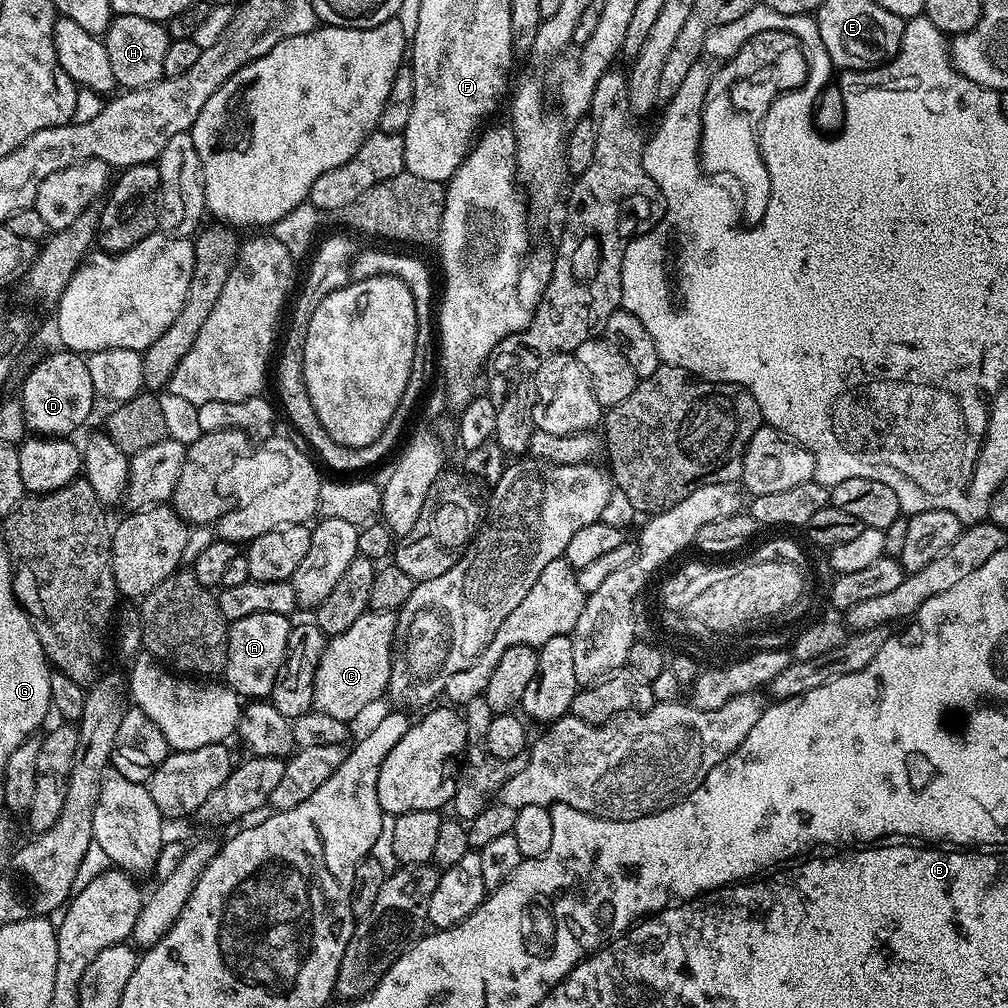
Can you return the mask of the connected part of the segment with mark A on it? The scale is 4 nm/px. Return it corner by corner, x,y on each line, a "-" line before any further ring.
250,614
250,618
238,618
229,623
223,679
228,687
236,691
237,696
241,698
271,697
274,678
278,678
278,670
282,666
284,655
288,653
288,635
291,629
289,617
282,614

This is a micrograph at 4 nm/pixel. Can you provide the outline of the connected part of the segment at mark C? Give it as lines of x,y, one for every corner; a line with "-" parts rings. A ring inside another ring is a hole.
366,611
359,616
342,634
331,637
325,643
324,653
318,662
318,670
314,674
314,690
312,694
313,709
322,714
330,714
330,718
338,718
352,722
359,712
364,712
379,696
388,691
392,650
396,639
396,613

